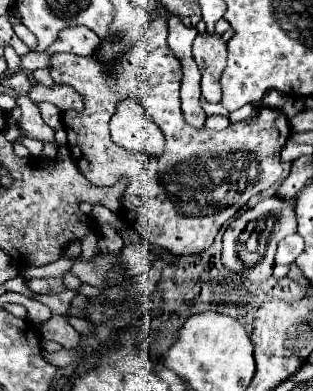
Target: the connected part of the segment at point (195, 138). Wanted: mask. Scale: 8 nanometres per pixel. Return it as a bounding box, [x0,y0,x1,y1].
[50,23,290,255]

